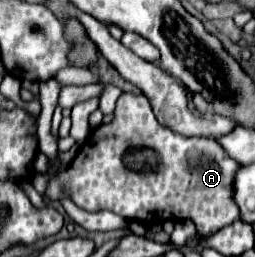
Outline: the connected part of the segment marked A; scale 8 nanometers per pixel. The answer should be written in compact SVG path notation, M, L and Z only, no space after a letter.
M121 94L113 120L89 134L65 172L49 178L47 196L53 200L69 198L87 212L111 210L127 220L129 210L159 210L163 220L191 218L199 232L209 232L221 230L239 218L239 210L233 206L233 174L237 170L239 162L233 162L233 158L229 158L213 138L185 138L157 122L151 104L143 94Z

